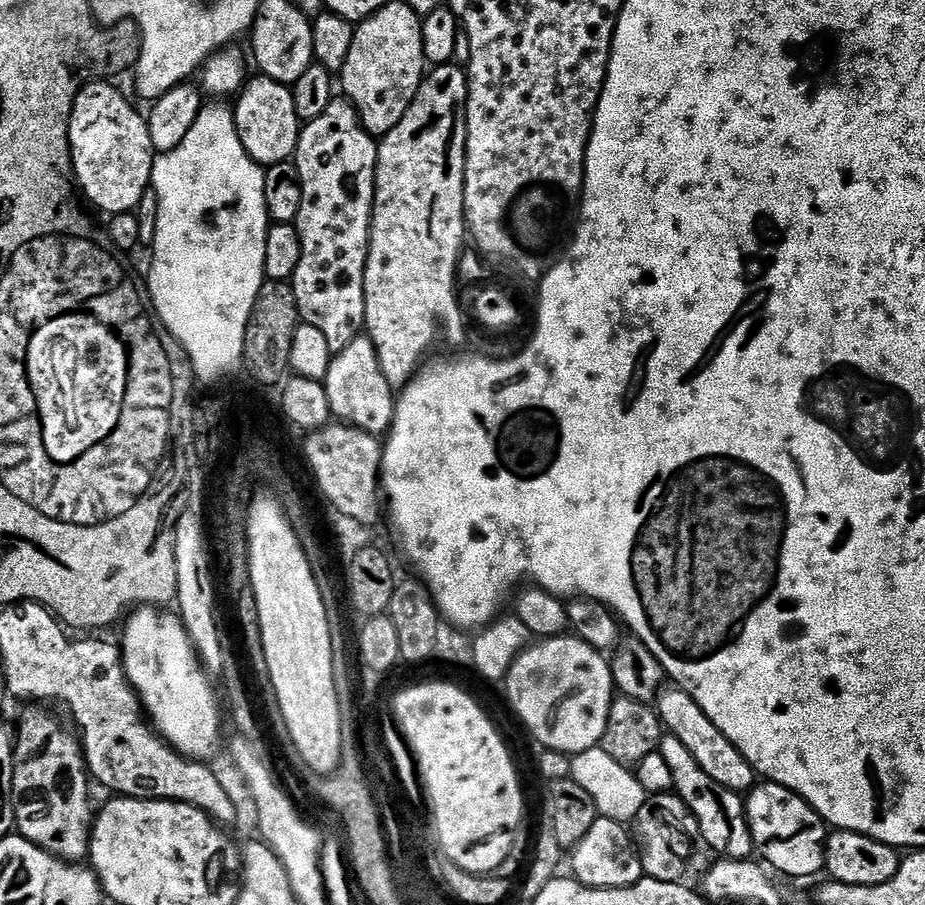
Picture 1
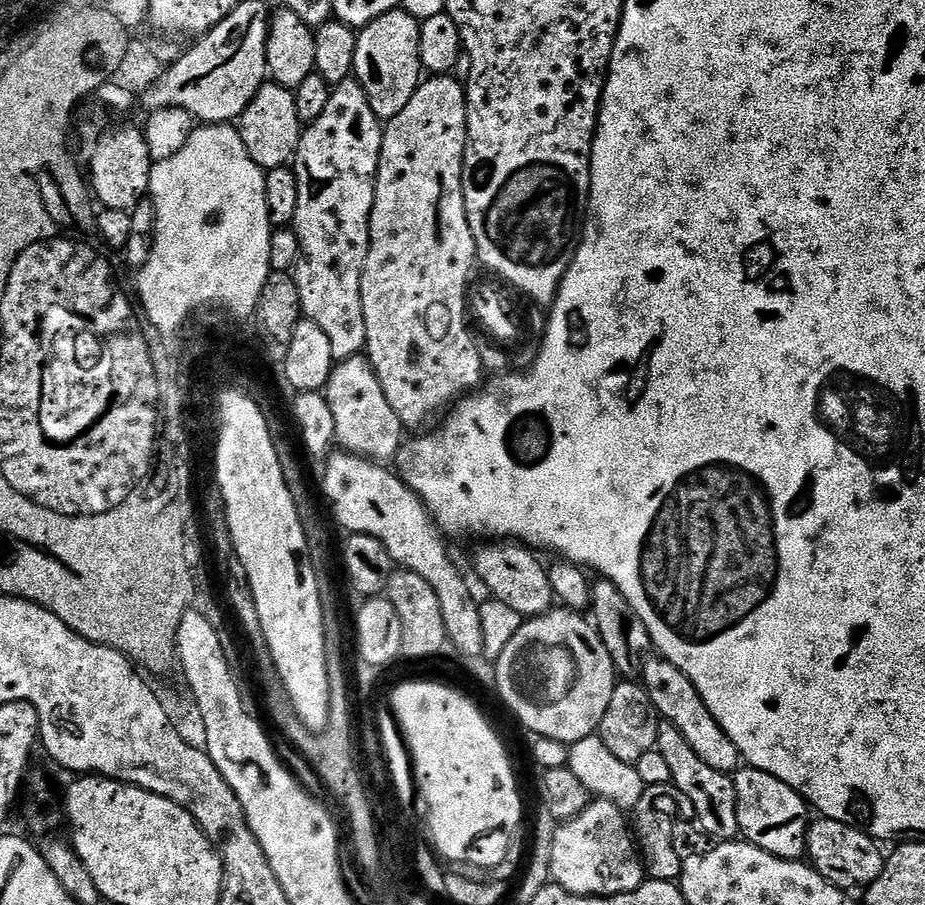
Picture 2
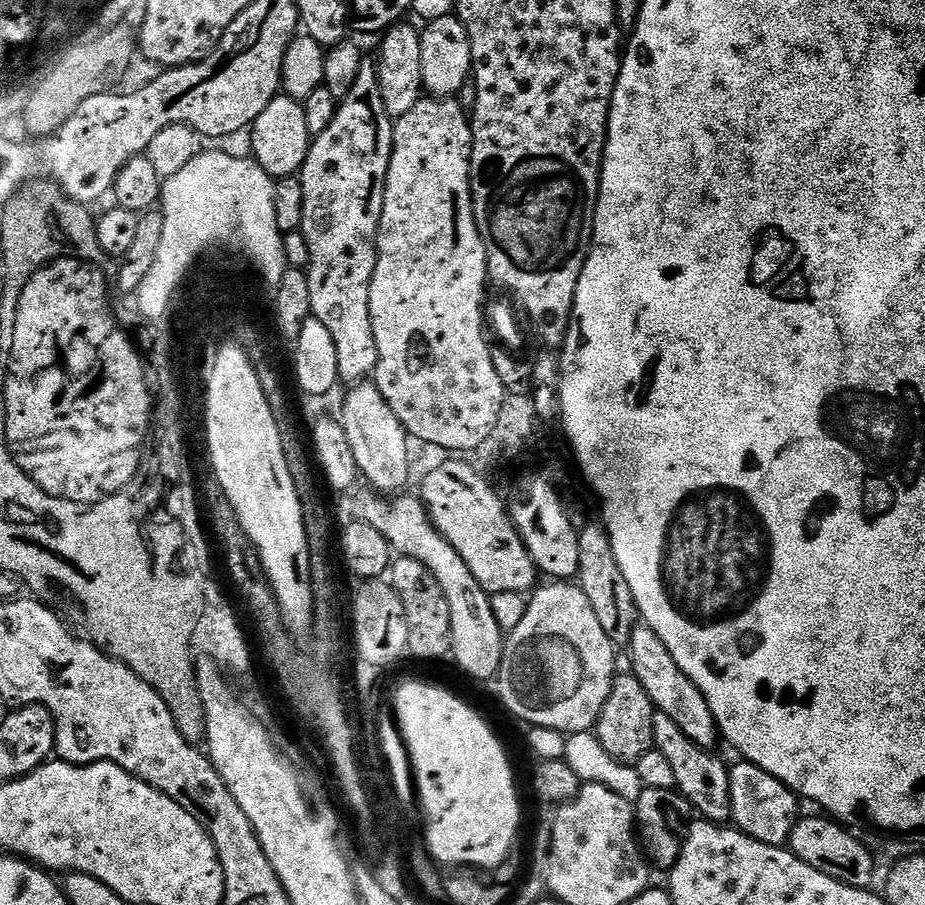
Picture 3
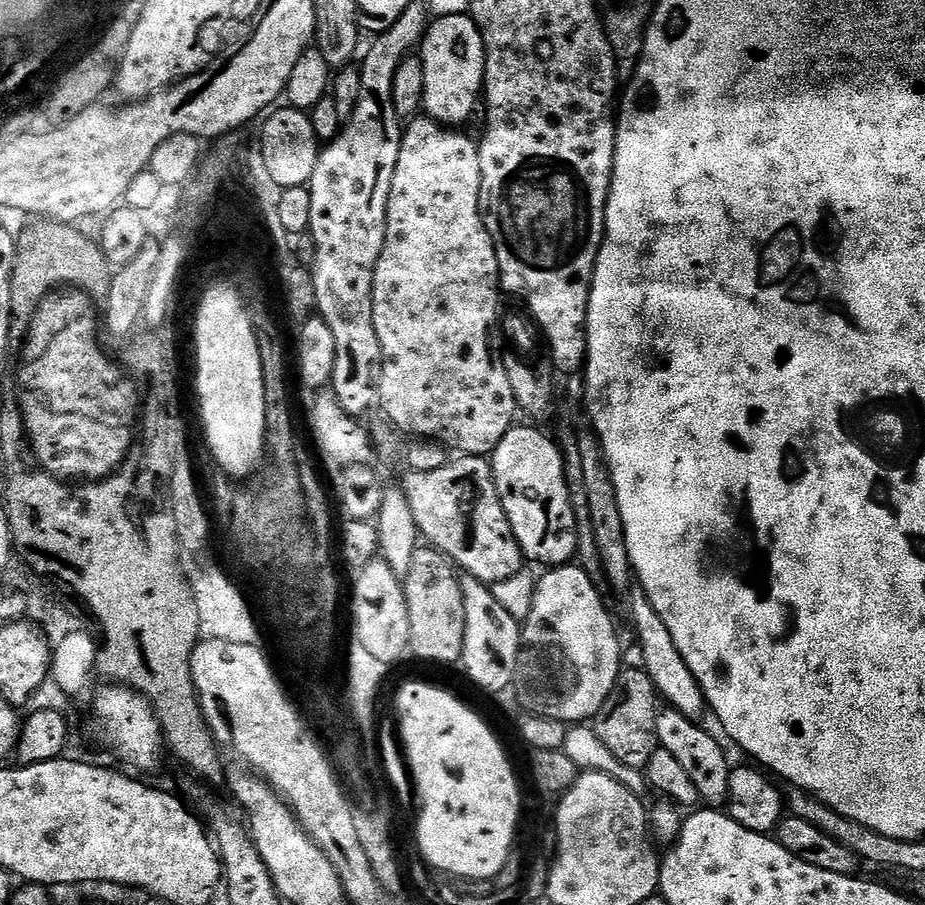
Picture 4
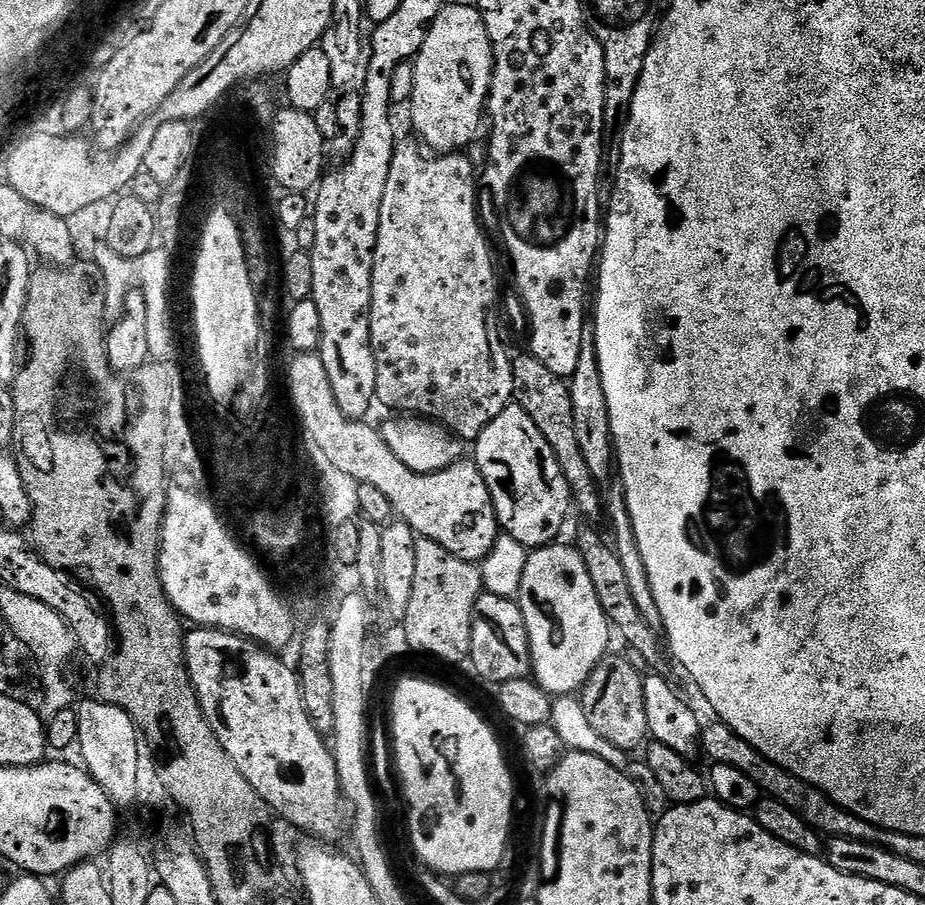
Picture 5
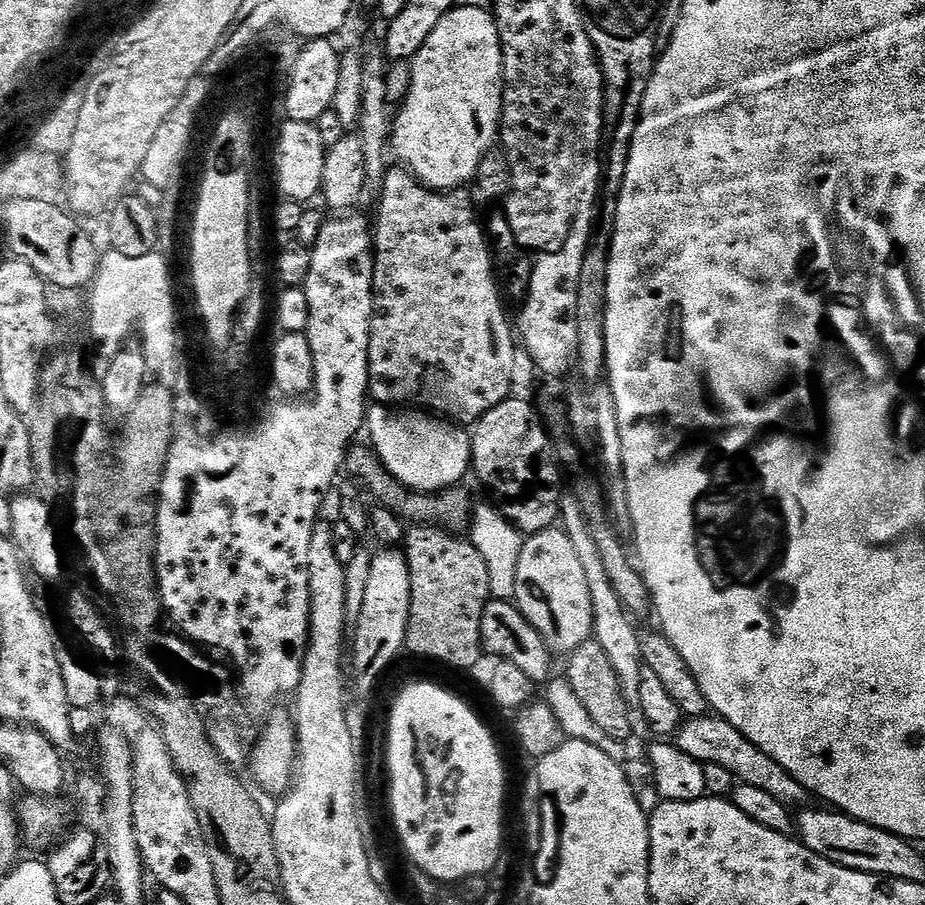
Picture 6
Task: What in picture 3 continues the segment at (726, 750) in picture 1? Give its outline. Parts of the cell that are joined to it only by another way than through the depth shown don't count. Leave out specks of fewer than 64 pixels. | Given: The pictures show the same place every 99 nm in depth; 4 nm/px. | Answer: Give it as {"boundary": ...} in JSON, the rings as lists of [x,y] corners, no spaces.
{"boundary":[[[640,622],[637,623],[631,638],[628,639],[626,651],[632,655],[631,675],[636,676],[642,682],[646,694],[650,694],[656,711],[670,714],[670,718],[674,718],[674,722],[682,726],[684,733],[691,740],[701,744],[703,748],[715,749],[716,740],[721,739],[721,734],[716,726],[714,714],[702,690],[698,690],[698,686],[694,686],[694,682],[682,670],[682,666],[674,662],[674,654],[670,654],[670,650],[666,648],[666,642],[662,642],[662,638],[658,638],[658,634],[654,634],[654,630],[647,624]]]}

